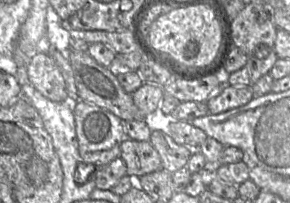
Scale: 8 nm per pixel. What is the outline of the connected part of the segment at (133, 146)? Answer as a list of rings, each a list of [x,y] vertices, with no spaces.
[[[124,137],[120,143],[120,157],[126,164],[126,174],[143,176],[162,168],[159,153],[150,141],[137,141]]]

